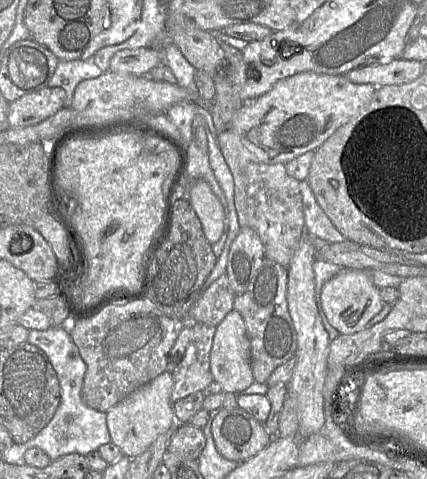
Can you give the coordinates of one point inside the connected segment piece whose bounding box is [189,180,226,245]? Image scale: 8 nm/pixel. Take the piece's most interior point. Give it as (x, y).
(208, 208)

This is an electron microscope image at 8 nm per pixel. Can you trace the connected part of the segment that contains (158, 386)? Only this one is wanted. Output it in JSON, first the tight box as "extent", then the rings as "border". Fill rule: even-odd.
{"extent":[106,371,176,459],"border":[[[164,371],[147,384],[134,390],[106,412],[111,442],[120,448],[123,455],[131,459],[142,454],[160,434],[176,427],[173,403],[170,399],[172,389],[172,373]]]}

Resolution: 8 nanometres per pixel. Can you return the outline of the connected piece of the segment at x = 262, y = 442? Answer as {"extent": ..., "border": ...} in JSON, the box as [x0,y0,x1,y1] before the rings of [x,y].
{"extent":[211,407,273,462],"border":[[[221,407],[212,421],[211,432],[219,454],[237,462],[256,455],[273,438],[263,423],[240,407]]]}

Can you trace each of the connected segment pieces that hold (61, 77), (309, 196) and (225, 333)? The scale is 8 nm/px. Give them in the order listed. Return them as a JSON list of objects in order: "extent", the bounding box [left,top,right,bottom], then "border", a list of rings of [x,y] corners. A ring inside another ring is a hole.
[{"extent":[48,60,104,107],"border":[[[60,60],[48,87],[61,87],[66,92],[64,107],[71,107],[76,86],[83,80],[99,77],[104,72],[91,60]]]},{"extent":[300,180,346,243],"border":[[[308,180],[300,181],[300,193],[305,222],[305,232],[315,235],[328,243],[345,241],[346,238],[337,230],[328,216],[318,205]]]},{"extent":[210,309,254,394],"border":[[[232,309],[216,327],[210,352],[210,369],[213,380],[220,384],[222,392],[239,394],[254,382],[246,326],[241,314],[235,309]]]}]

